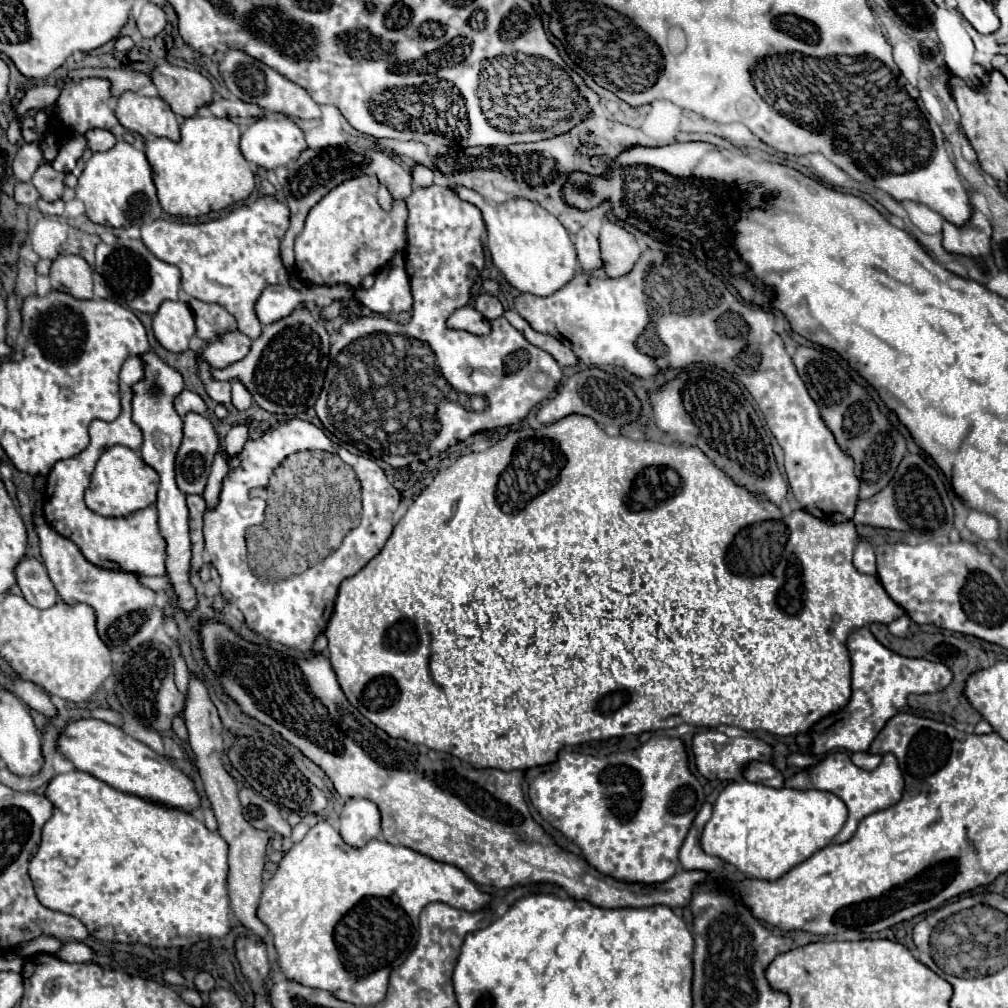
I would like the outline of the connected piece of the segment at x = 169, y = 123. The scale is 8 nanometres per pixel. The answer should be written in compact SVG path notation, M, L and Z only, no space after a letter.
M124 92L118 98L116 118L120 124L142 136L158 136L168 138L172 142L180 140L180 122L170 106L162 98L148 98L136 92Z

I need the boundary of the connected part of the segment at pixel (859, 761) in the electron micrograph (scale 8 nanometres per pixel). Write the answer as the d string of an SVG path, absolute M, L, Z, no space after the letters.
M856 752L850 756L852 762L858 766L858 768L864 768L864 770L870 770L870 768L876 768L882 760L880 754L870 754L870 752Z

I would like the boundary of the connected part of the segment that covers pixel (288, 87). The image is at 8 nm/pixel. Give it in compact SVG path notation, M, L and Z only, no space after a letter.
M240 50L226 52L226 56L220 64L220 76L222 76L224 84L228 86L228 90L242 102L254 102L270 112L278 112L288 118L304 118L304 120L320 118L320 106L308 96L308 92L304 88L300 88L298 84L290 82L286 76L276 72L274 68L266 66L264 62L244 54Z

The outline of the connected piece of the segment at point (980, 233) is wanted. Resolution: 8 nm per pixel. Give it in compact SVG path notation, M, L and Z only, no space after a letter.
M976 208L970 222L962 228L944 222L944 248L950 254L962 254L974 260L984 260L990 256L990 240L992 226L986 216Z

